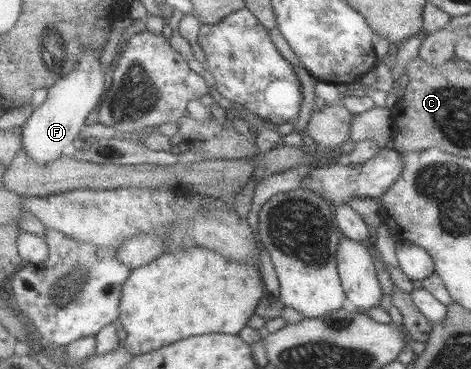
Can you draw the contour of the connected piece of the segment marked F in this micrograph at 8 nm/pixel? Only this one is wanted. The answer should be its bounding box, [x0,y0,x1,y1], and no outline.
[22,46,107,165]

